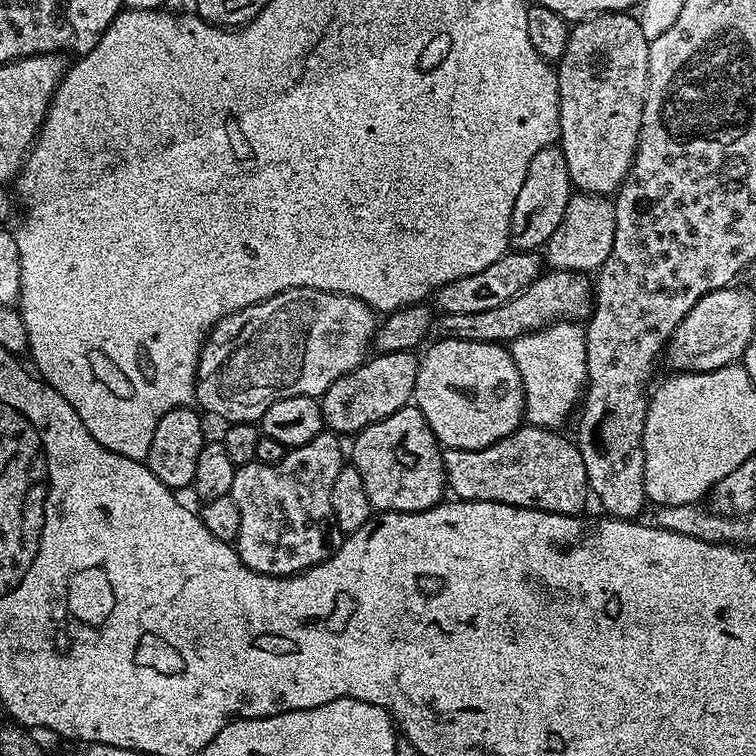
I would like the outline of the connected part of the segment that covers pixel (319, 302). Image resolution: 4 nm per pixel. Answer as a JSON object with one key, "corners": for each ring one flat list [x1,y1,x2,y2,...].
{"corners":[[291,288,285,292,278,293,274,298,246,306,241,312,235,312,219,320,210,333,210,342,205,343,204,347,201,348,200,361,196,367,195,403,205,413,207,413,206,411,213,412,214,415,221,416,224,422,228,424,251,424,259,422,266,414,266,410,270,410,270,406,274,406,276,400,294,398,295,396,315,396,319,398,323,396,324,391,335,380,342,378,347,372,354,370,359,364,369,359,370,349,372,348,372,335,376,333,377,323,377,313,369,308,367,304,363,304,358,298,343,296,337,292,323,292,313,288]]}

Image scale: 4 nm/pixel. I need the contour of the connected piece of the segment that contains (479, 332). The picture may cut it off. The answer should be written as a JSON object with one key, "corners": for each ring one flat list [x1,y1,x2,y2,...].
{"corners":[[548,270,538,277,522,294,494,306,494,310,478,310,470,314,437,315,434,332,442,340,461,340,462,342,486,342,504,344,517,340,526,332,538,332,547,324,557,320,579,321,590,312,590,280,583,272]]}

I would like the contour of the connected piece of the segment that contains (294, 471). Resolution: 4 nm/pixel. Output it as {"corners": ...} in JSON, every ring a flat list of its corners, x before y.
{"corners":[[325,430,318,433,314,438,310,438,310,442,306,442,297,448,290,448,285,451,282,462,277,464,242,464,237,467,234,474,234,482,230,495,234,498,234,502,238,506,238,518,242,518,242,523,238,526,238,538,234,542,236,552,242,558,242,562,250,570,261,572,267,576,292,576,295,572,305,572,308,568,313,568,315,564,320,564,330,555,330,547,328,548,328,524,333,523,332,507,330,506,330,490,334,490,334,478,338,478,338,474,346,467,346,448,340,445,341,437,331,430]]}

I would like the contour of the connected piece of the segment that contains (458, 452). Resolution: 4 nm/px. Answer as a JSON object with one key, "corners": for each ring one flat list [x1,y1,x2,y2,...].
{"corners":[[521,426,515,432,479,450,462,450,461,448,444,448,444,478,446,488,449,493,457,500,481,500,482,502,502,502,510,506,519,508,529,508,530,510,542,510,543,512,553,512,563,516,574,516,585,511,584,503,590,500,590,489,588,486,588,475,586,474,586,462,582,462,582,454,578,451,575,443,564,436,559,436,559,431,551,428,534,428,531,426]]}

